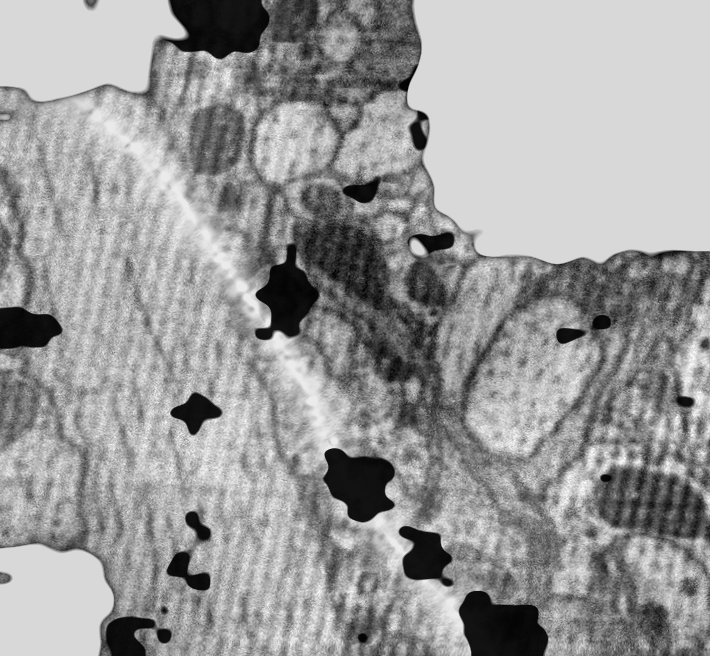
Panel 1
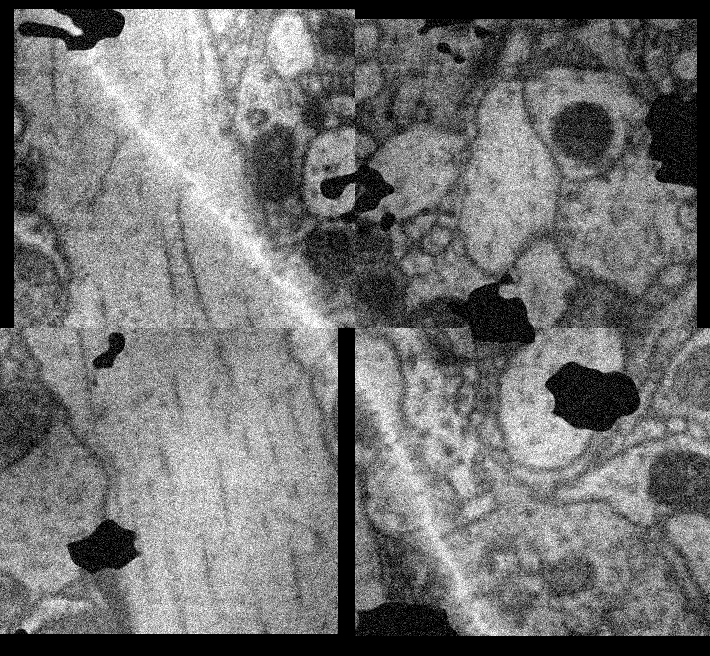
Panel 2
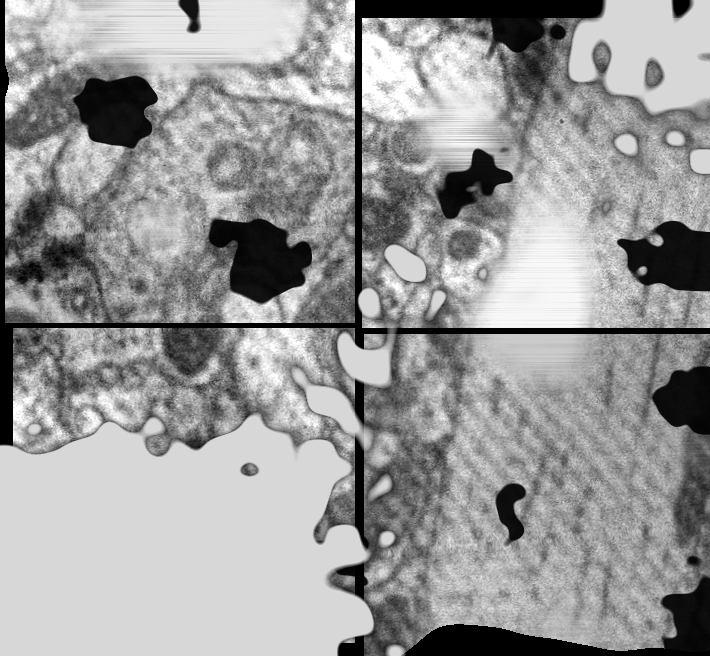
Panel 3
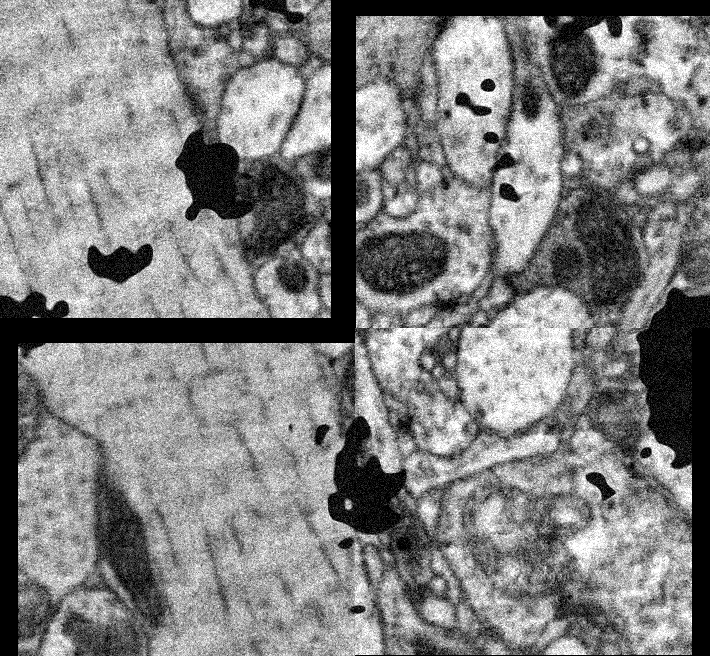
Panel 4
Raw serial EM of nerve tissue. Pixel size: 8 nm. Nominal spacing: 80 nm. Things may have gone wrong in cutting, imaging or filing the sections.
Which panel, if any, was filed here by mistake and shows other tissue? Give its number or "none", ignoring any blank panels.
none

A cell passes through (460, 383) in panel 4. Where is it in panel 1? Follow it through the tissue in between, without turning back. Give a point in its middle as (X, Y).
(539, 367)

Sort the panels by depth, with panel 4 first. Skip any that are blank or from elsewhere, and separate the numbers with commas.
4, 3, 2, 1

